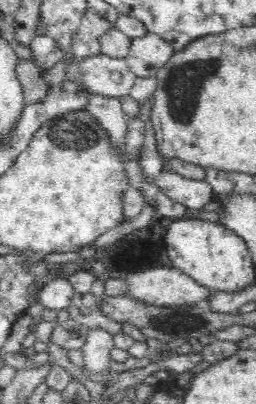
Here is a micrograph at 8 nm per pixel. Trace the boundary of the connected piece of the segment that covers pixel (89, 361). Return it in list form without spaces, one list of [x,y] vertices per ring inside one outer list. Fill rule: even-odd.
[[[102,327],[90,330],[82,348],[84,374],[88,377],[91,372],[99,374],[106,371],[111,360],[110,351],[114,347],[114,335],[108,330]]]

